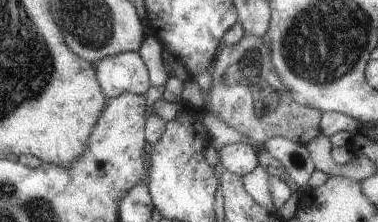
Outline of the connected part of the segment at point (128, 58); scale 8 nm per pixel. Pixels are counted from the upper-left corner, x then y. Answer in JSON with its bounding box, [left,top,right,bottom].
[97,52,149,98]

